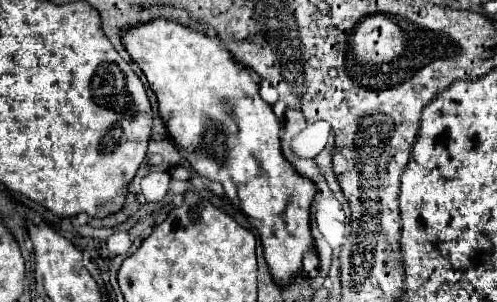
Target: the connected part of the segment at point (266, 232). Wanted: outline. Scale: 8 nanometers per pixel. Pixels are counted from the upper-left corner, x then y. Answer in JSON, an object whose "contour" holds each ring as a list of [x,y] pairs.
{"contour":[[[164,17],[136,25],[134,29],[122,29],[122,43],[132,61],[144,71],[148,85],[158,99],[160,119],[164,121],[172,141],[176,141],[174,145],[178,145],[182,157],[202,177],[214,181],[220,181],[222,177],[232,179],[238,189],[242,211],[254,219],[252,225],[260,233],[264,257],[272,277],[282,285],[286,281],[290,283],[294,273],[302,269],[302,257],[314,249],[310,233],[310,203],[316,195],[316,187],[310,179],[298,175],[284,159],[278,141],[280,121],[276,119],[272,107],[260,97],[258,83],[240,63],[234,61],[230,51],[220,45],[218,37],[208,37],[206,33]]]}

